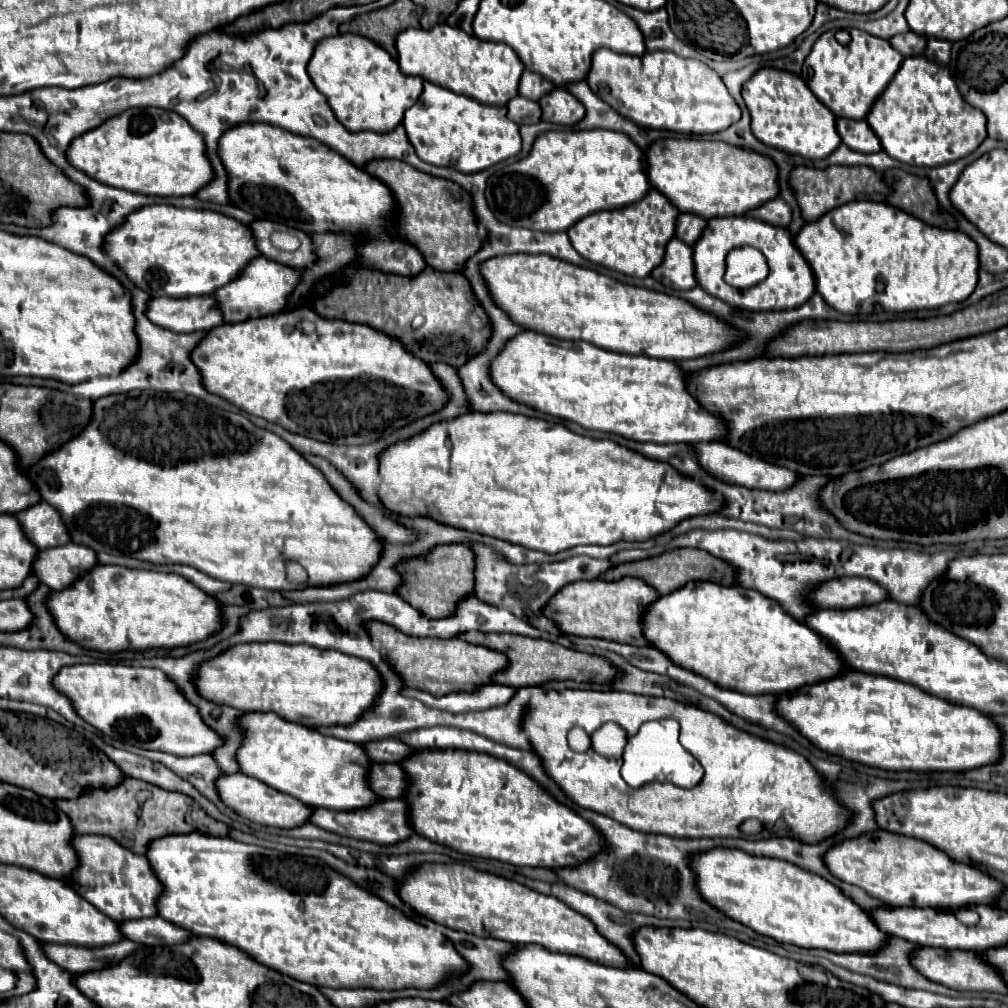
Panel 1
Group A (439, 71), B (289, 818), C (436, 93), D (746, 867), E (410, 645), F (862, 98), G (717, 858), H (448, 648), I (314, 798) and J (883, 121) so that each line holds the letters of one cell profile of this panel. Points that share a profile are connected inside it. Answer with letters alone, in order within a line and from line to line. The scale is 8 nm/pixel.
A
B
C
D G
E H
F
I
J

